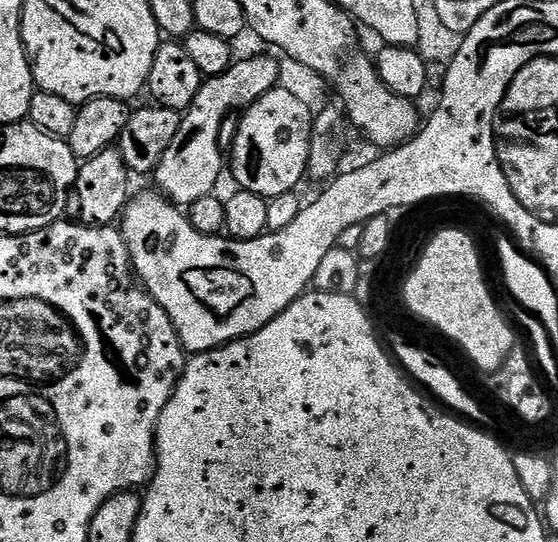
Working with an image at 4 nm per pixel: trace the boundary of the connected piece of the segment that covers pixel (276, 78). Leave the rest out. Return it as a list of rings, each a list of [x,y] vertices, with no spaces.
[[[272,56],[237,59],[222,74],[207,77],[192,105],[181,115],[174,142],[170,142],[166,154],[162,154],[162,162],[154,173],[155,187],[177,206],[187,206],[198,202],[198,198],[213,195],[217,191],[220,171],[226,168],[225,153],[224,156],[220,153],[220,131],[224,128],[224,119],[231,112],[247,110],[280,83],[280,64]]]

